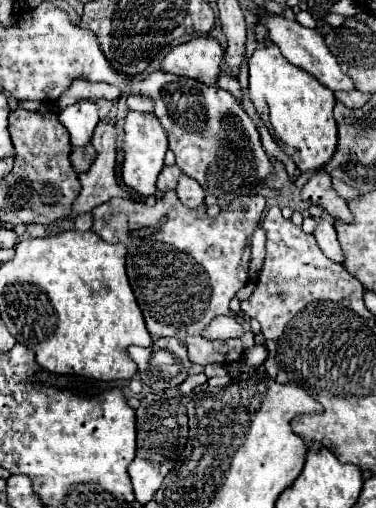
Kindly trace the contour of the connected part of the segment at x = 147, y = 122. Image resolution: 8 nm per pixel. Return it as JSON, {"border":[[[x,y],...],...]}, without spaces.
{"border":[[[130,111],[124,121],[124,147],[122,147],[122,179],[126,185],[134,187],[140,195],[150,197],[156,193],[156,177],[164,167],[164,153],[168,151],[168,135],[160,121],[152,113]]]}

